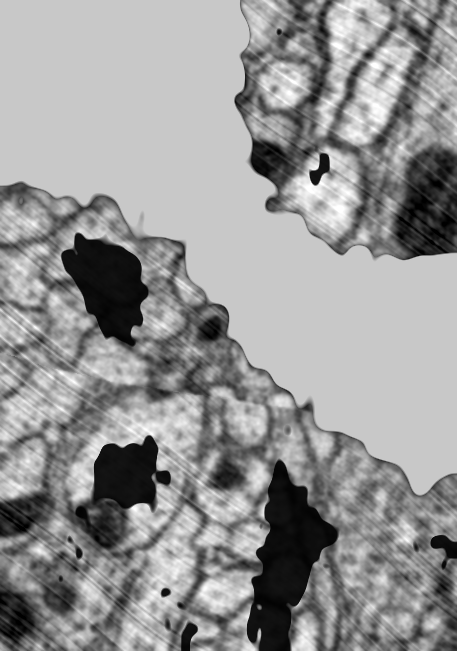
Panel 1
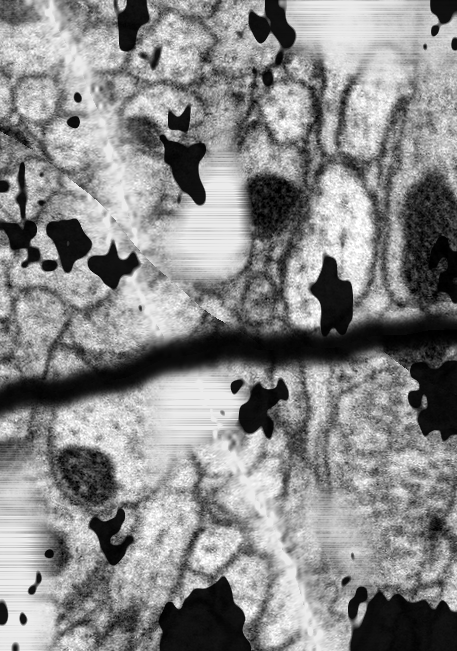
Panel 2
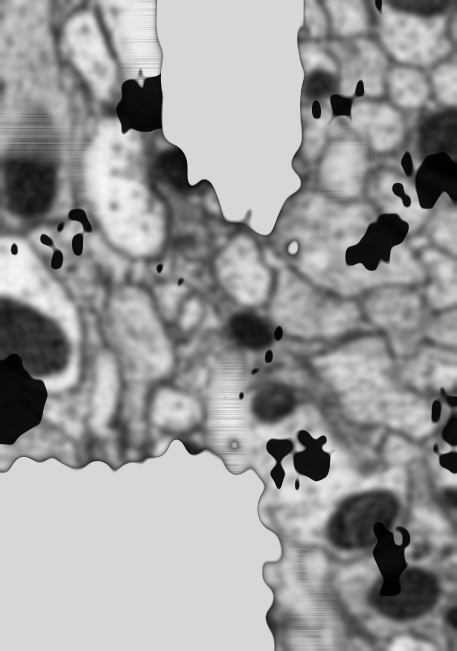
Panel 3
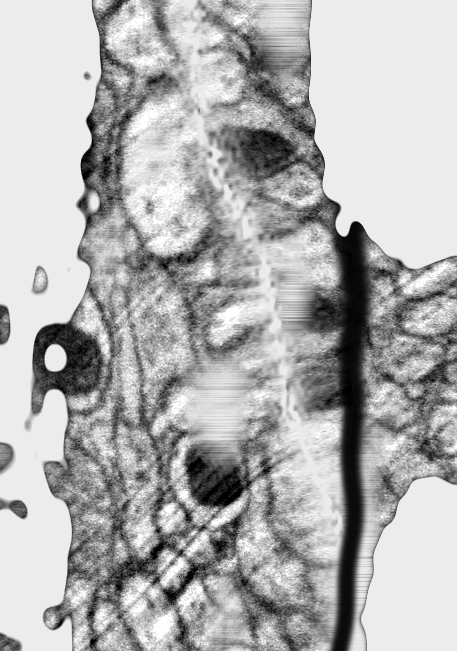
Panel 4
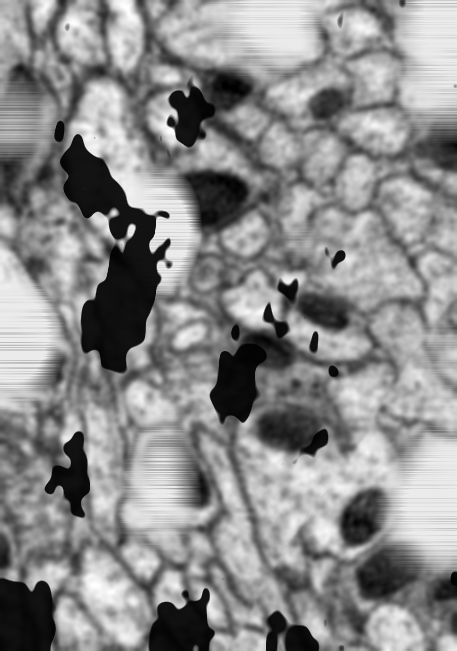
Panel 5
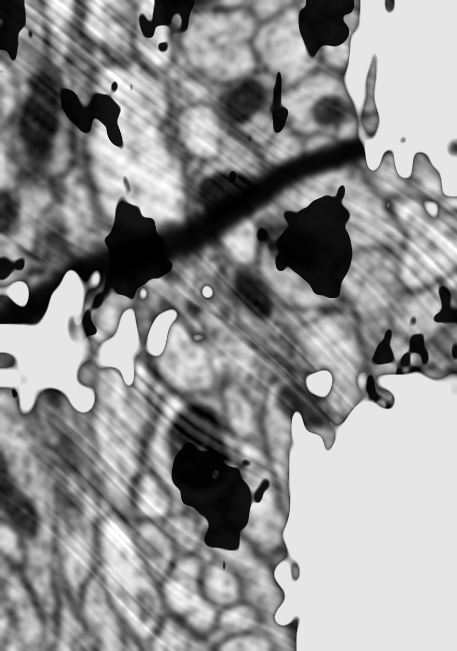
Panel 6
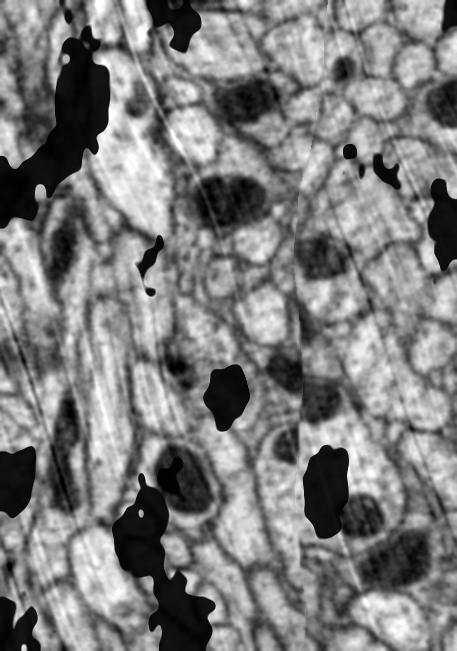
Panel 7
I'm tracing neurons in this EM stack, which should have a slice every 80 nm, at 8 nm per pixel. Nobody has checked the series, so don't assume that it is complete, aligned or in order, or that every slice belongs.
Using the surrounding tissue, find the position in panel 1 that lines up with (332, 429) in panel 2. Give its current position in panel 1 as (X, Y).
(337, 464)

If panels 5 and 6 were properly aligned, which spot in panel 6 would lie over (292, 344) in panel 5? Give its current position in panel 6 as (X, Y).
(269, 283)

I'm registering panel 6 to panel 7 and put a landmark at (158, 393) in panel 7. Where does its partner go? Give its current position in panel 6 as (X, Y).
(180, 333)

